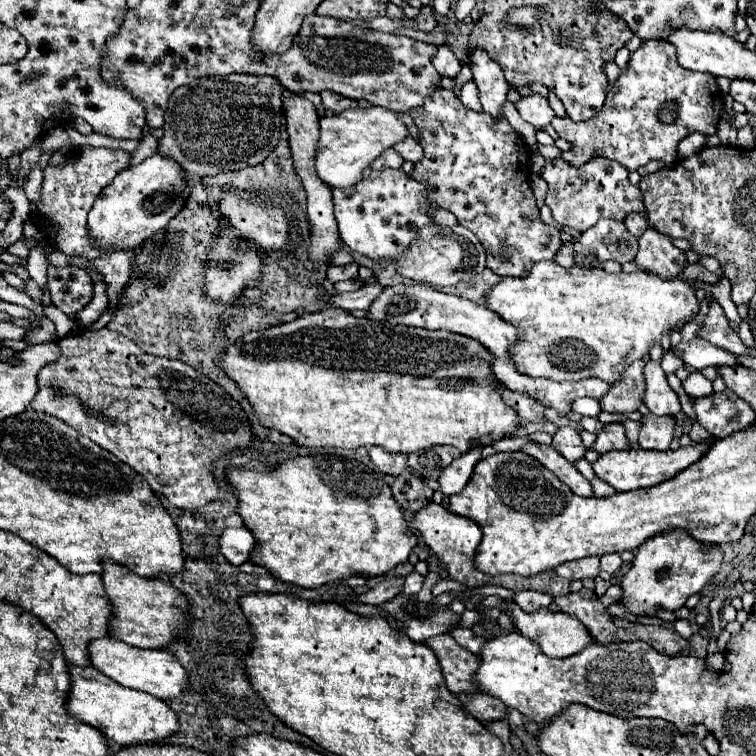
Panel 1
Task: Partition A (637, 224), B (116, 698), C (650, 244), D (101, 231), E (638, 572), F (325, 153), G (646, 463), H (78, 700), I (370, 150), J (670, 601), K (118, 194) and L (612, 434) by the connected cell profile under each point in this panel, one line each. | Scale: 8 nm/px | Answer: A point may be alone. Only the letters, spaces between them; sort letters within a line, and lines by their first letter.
A
B H
C
D K
E J
F I
G
L

